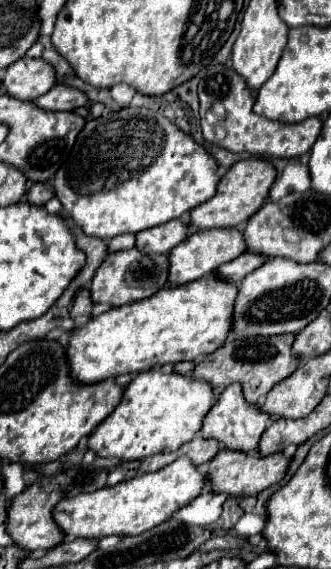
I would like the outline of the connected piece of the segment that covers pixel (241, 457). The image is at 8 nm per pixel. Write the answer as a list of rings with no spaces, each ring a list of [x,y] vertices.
[[[220,450],[208,468],[208,478],[210,478],[210,490],[212,492],[224,492],[228,496],[254,496],[262,492],[264,488],[270,488],[278,484],[288,468],[290,468],[292,456],[286,456],[282,452],[262,456],[260,452],[238,452],[238,450]]]

